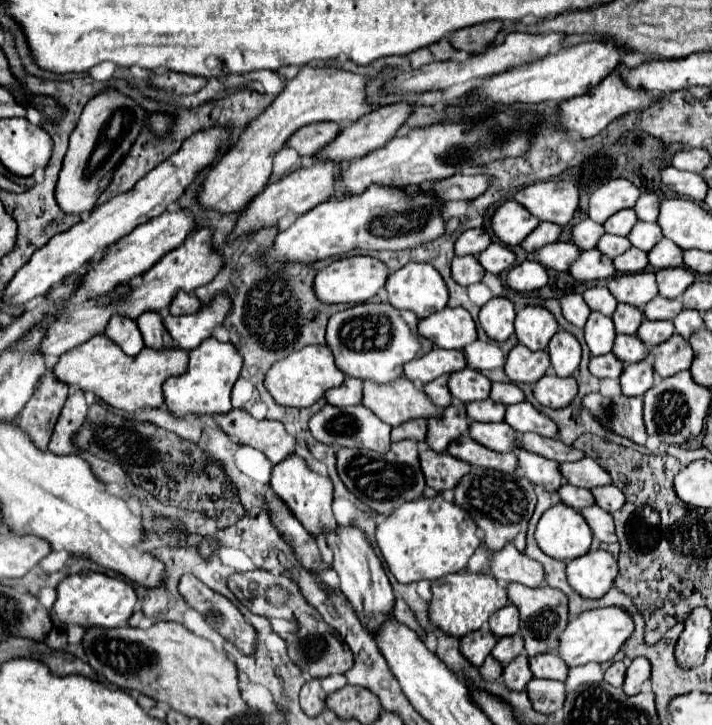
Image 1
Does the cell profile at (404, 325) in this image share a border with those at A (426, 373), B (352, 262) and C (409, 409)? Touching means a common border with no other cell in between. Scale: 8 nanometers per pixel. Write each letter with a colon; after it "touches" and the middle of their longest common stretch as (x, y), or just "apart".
A: touches (414, 359)
B: touches (358, 303)
C: touches (382, 382)

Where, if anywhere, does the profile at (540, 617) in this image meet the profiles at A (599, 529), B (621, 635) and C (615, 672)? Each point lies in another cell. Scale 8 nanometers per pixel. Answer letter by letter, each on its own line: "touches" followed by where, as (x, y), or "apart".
A: apart
B: touches (559, 637)
C: apart

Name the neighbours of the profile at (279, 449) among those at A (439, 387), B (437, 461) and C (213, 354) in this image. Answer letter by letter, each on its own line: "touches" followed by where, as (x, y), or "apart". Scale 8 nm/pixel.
A: apart
B: apart
C: touches (223, 413)

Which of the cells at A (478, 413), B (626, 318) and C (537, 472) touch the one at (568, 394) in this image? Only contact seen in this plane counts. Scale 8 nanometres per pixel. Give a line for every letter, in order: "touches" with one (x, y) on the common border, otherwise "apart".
A: apart
B: apart
C: apart

